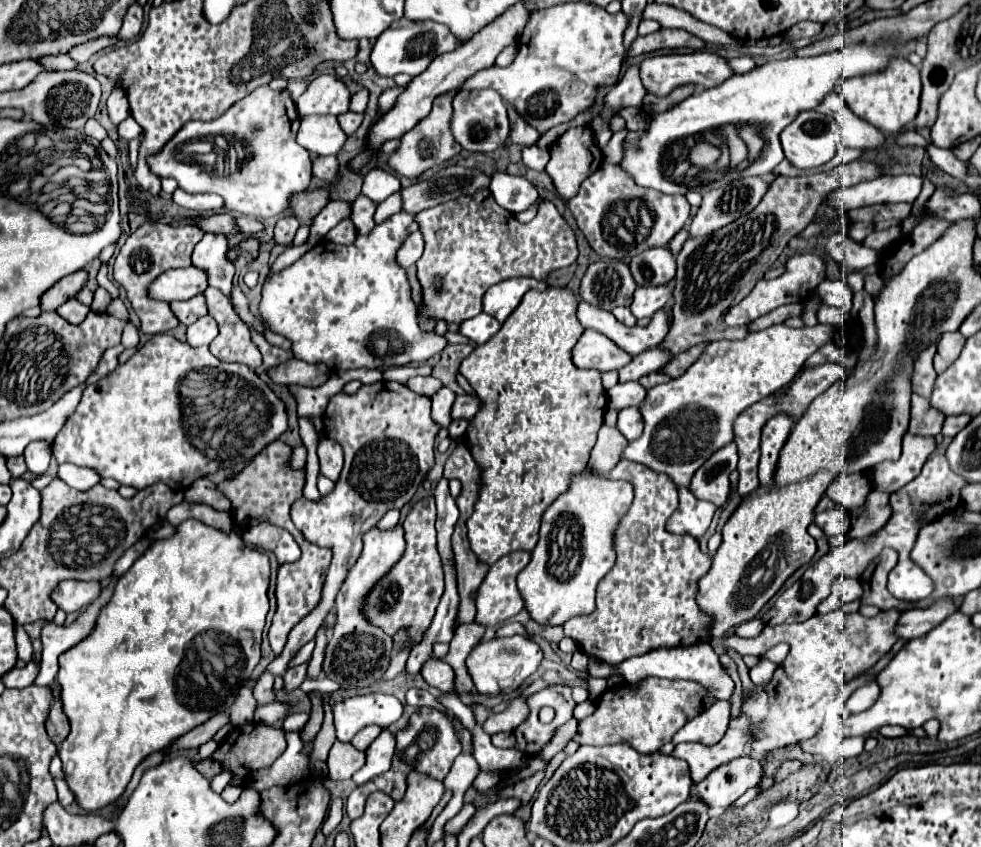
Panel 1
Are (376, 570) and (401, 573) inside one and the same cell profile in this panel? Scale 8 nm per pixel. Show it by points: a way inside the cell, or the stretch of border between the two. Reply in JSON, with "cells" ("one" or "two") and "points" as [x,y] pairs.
{"cells":"two","points":[[373,590],[375,583],[381,582],[382,578],[386,576],[387,571],[392,570],[394,564],[398,563],[399,559],[402,558],[404,554]]}

